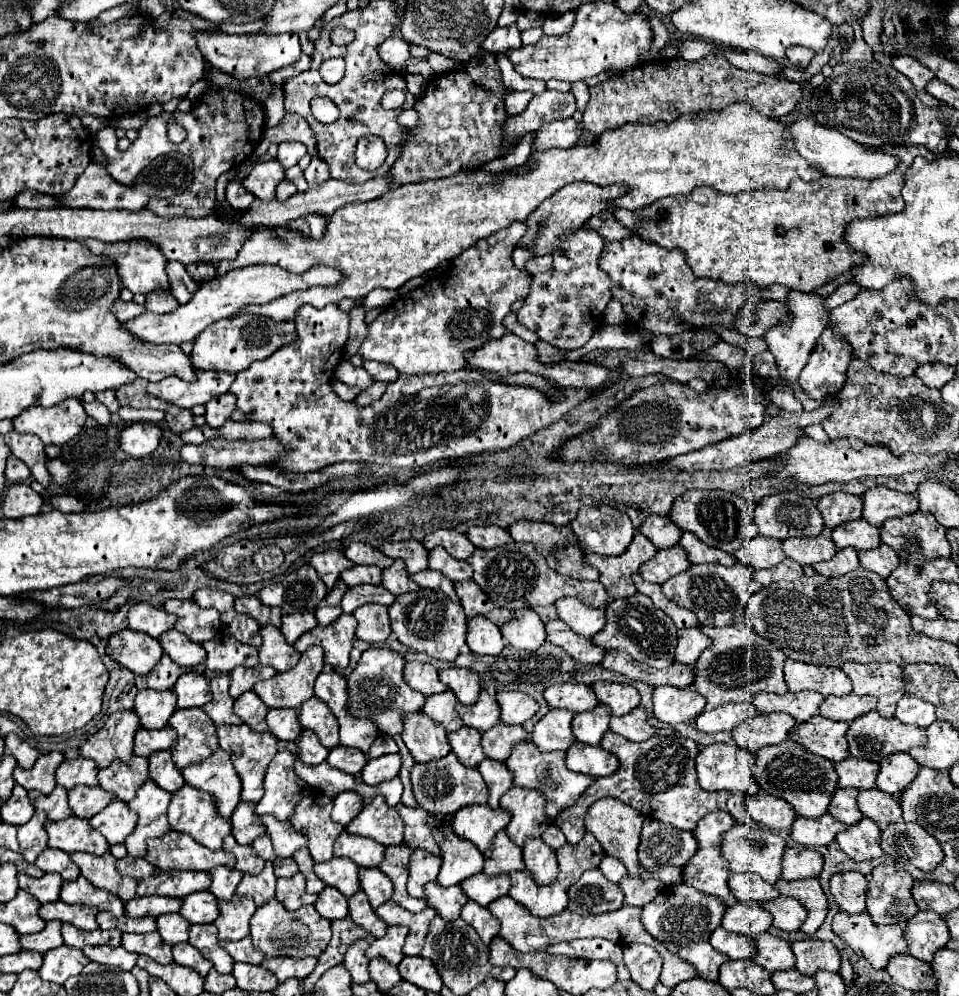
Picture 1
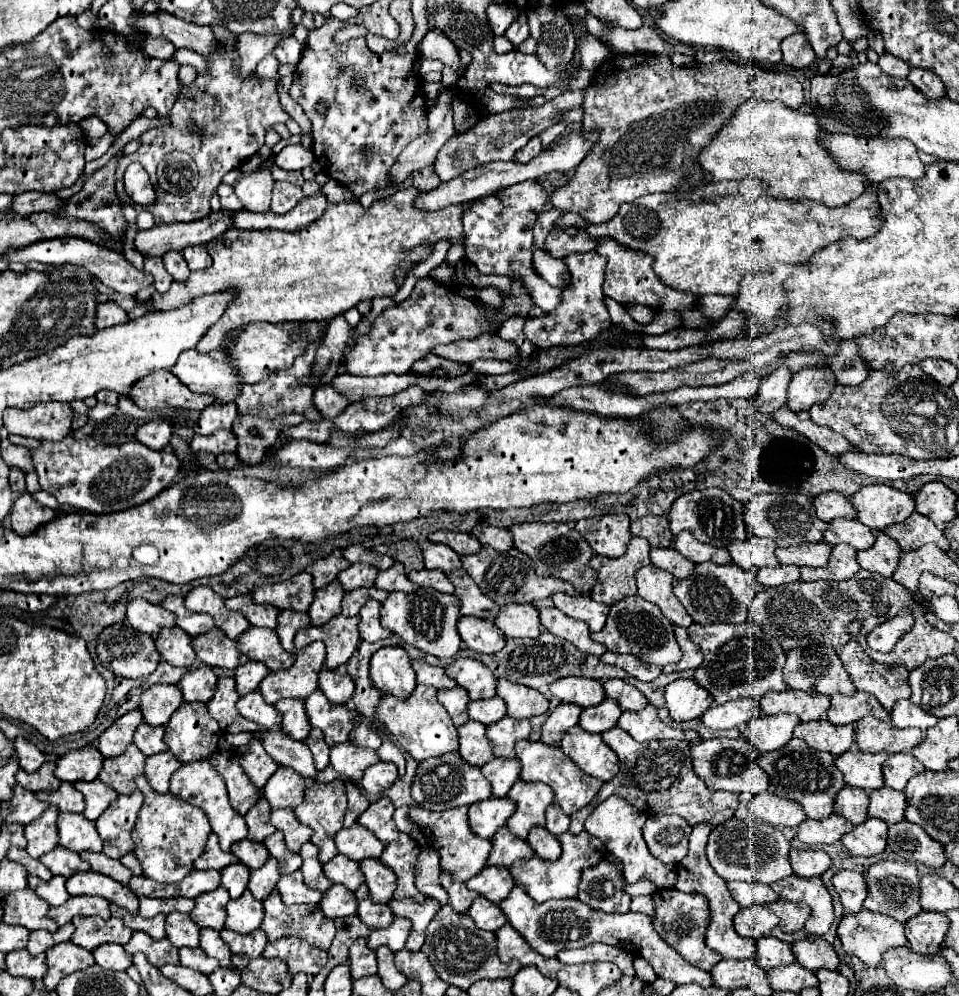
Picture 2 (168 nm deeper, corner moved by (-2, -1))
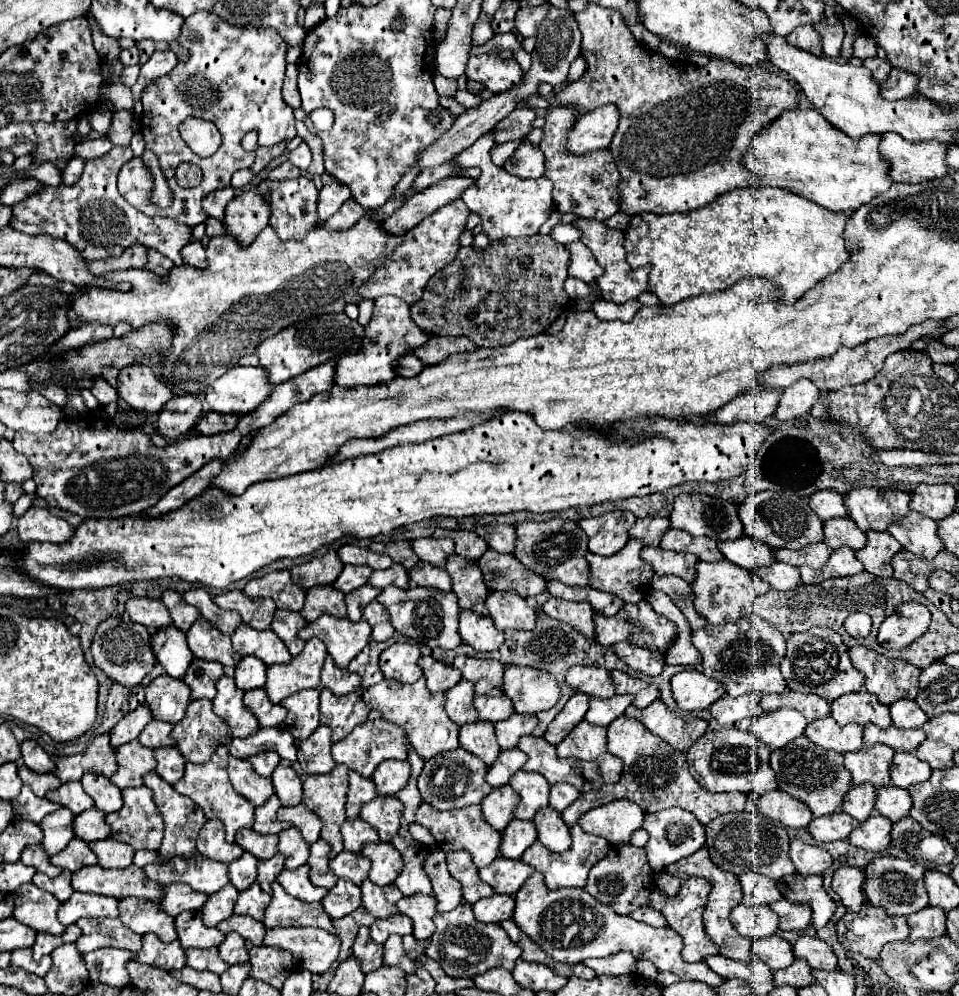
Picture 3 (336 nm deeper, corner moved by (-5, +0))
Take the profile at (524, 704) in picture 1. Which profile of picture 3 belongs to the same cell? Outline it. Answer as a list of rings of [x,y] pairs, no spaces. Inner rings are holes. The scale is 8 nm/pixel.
[[[509,664],[505,668],[503,692],[513,700],[515,712],[537,714],[553,708],[561,698],[557,678],[545,670]]]

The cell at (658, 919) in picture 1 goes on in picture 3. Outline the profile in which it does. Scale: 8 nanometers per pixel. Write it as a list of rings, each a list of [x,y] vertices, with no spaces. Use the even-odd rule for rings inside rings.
[[[691,876],[691,878],[687,878],[687,880],[681,884],[681,890],[677,892],[675,898],[665,898],[665,896],[661,896],[659,892],[651,892],[651,904],[653,904],[653,908],[659,910],[659,912],[665,916],[669,928],[673,928],[673,930],[683,938],[683,944],[685,944],[685,948],[683,948],[683,958],[685,958],[687,962],[701,962],[701,960],[705,960],[705,956],[709,956],[709,954],[719,954],[719,948],[717,948],[717,944],[711,942],[711,938],[707,936],[707,932],[705,932],[705,928],[703,928],[703,918],[701,918],[703,908],[705,908],[707,900],[709,900],[709,898],[707,898],[709,892],[711,892],[711,884],[709,884],[705,878],[701,878],[701,876]]]

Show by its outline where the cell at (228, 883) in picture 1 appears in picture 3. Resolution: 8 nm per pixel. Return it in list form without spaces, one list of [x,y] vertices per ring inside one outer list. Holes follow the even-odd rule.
[[[245,852],[241,858],[229,864],[229,880],[237,890],[247,890],[257,878],[257,858]]]

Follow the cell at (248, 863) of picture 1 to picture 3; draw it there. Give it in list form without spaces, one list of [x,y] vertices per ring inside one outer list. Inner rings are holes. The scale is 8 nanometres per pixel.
[[[241,828],[237,834],[235,834],[235,842],[245,850],[245,852],[251,852],[255,858],[259,860],[267,860],[271,856],[277,854],[277,842],[279,838],[277,836],[263,836],[255,830],[245,830]]]

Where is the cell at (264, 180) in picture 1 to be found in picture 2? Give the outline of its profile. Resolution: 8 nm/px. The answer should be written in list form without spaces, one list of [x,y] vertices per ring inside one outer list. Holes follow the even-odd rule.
[[[258,169],[250,175],[244,175],[234,185],[234,191],[236,191],[236,195],[242,201],[246,211],[266,213],[266,211],[270,211],[270,199],[272,199],[274,183],[276,181],[274,181],[270,169]]]

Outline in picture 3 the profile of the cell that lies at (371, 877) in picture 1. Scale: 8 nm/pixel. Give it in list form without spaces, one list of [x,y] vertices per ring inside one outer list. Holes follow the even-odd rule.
[[[377,842],[377,844],[365,844],[365,848],[361,850],[363,856],[371,858],[373,868],[369,872],[369,878],[375,884],[393,884],[395,878],[401,874],[403,868],[403,858],[401,854],[393,848],[393,844],[389,842]]]

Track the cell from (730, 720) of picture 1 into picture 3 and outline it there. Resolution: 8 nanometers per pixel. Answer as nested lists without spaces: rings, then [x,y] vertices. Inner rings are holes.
[[[751,692],[751,694],[745,694],[741,698],[731,698],[725,694],[721,700],[717,700],[709,708],[709,712],[719,724],[731,726],[743,718],[755,718],[755,716],[763,714],[761,699],[762,694],[759,692]]]

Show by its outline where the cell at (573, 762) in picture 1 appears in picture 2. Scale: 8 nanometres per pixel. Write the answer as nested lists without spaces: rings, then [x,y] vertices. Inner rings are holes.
[[[578,725],[572,727],[560,741],[562,751],[590,777],[610,781],[618,773],[616,753],[602,741],[600,735],[590,735]]]

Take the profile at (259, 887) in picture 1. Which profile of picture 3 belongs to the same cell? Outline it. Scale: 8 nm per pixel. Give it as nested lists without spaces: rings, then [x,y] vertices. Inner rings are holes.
[[[275,854],[273,858],[259,862],[257,882],[259,882],[259,886],[261,886],[265,892],[271,892],[271,884],[275,882],[277,874],[283,870],[283,864],[285,864],[283,854]]]

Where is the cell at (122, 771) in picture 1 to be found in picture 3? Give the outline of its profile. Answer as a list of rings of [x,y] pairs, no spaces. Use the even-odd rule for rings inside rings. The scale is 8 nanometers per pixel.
[[[133,740],[117,748],[117,762],[119,762],[119,770],[115,776],[111,776],[111,782],[121,790],[141,786],[143,776],[155,770],[155,764],[157,764],[153,750],[141,746],[139,740]]]

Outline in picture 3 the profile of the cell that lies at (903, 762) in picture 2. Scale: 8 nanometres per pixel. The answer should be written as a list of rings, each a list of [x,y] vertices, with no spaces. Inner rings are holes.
[[[901,752],[895,754],[893,766],[891,766],[891,782],[899,788],[909,788],[911,784],[925,782],[931,776],[929,764],[919,760],[915,754]]]

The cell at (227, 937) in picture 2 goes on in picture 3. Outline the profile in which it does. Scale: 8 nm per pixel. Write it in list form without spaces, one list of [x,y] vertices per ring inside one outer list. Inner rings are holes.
[[[233,914],[231,918],[223,920],[221,924],[217,924],[217,928],[221,928],[221,932],[237,932],[241,934],[245,940],[251,940],[253,944],[263,944],[263,934],[265,934],[265,926],[257,920],[253,920],[251,916],[237,916]]]

